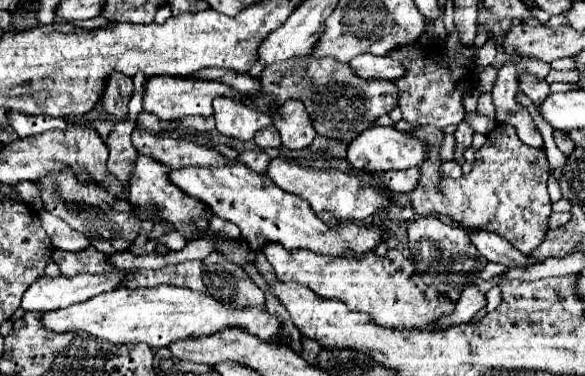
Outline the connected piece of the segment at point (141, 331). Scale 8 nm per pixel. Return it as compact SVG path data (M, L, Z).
M157 285L151 289L115 289L111 293L101 293L99 297L87 299L83 303L75 303L67 309L57 309L51 313L43 313L43 325L55 333L63 331L85 331L97 339L113 341L113 343L139 343L145 341L149 347L169 347L181 339L199 339L217 333L219 329L239 327L261 341L269 341L273 345L287 345L287 337L283 335L283 321L277 315L271 315L267 309L247 307L235 309L225 307L209 293L191 291L187 287L175 285Z

